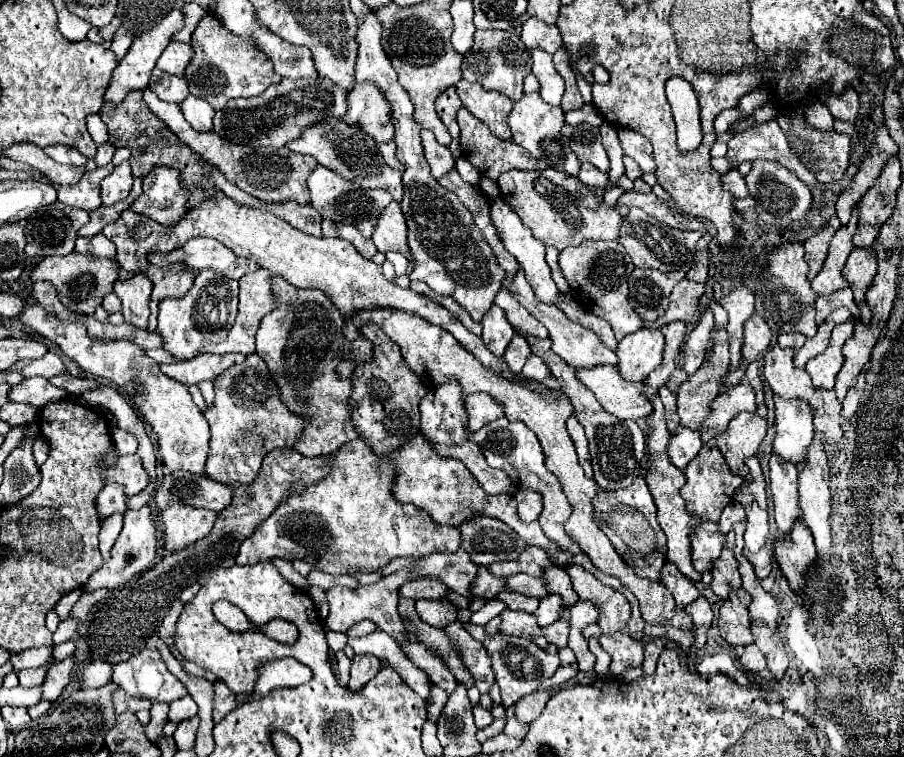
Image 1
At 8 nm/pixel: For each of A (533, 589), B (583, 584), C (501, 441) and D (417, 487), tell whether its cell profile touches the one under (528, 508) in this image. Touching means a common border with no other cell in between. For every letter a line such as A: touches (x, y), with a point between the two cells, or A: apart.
A: apart
B: apart
C: touches (539, 494)
D: touches (519, 515)

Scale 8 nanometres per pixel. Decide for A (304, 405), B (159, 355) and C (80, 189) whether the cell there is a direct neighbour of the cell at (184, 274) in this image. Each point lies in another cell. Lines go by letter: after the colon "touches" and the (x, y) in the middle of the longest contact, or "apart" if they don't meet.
A: apart
B: apart
C: apart

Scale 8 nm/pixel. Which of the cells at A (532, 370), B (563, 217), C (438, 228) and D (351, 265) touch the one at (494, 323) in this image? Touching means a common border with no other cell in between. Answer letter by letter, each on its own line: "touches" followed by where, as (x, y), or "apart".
A: apart
B: apart
C: touches (486, 312)
D: touches (488, 348)

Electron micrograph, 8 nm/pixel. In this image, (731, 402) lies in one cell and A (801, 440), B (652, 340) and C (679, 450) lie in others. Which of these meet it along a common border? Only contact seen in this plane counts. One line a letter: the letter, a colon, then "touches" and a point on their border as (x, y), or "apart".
A: apart
B: apart
C: touches (701, 438)

